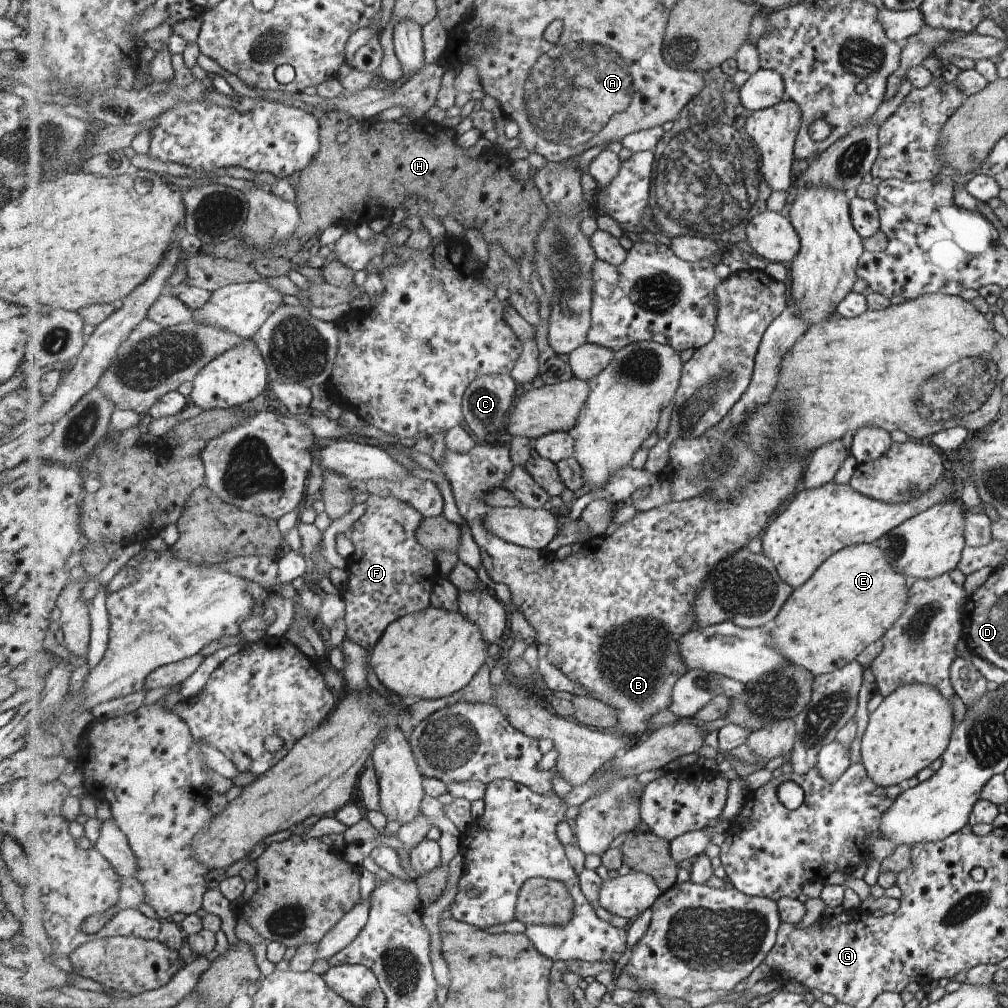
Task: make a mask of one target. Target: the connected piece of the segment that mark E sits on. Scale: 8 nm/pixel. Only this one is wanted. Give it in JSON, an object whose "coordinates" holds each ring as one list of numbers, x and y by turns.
{"coordinates":[[873,543,847,546,833,554,817,569,817,572,803,585,796,588,783,606,783,610,772,623,773,646,785,654,793,665,814,674,829,674,839,670,855,658,875,640,880,640,907,606,909,578,893,566,888,552]]}

